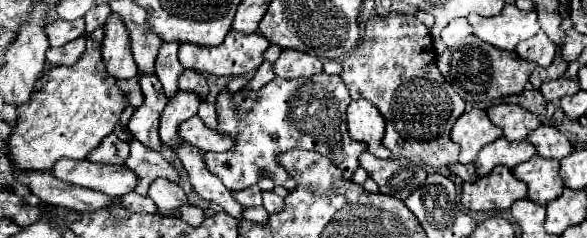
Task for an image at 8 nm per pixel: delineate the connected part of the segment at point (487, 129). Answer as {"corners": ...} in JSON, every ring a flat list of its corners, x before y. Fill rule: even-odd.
{"corners":[[469,109,465,111,451,129,451,139,461,145,459,161,471,163,483,145,503,137,503,131,495,127,485,109]]}

